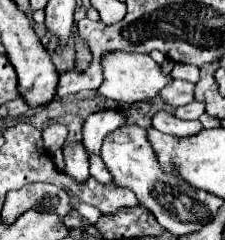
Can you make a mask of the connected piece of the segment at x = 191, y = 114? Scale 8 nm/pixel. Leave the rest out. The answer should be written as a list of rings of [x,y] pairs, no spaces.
[[[197,100],[175,110],[175,116],[181,120],[199,120],[201,114],[205,114],[205,106],[203,106],[203,102],[197,102]]]

